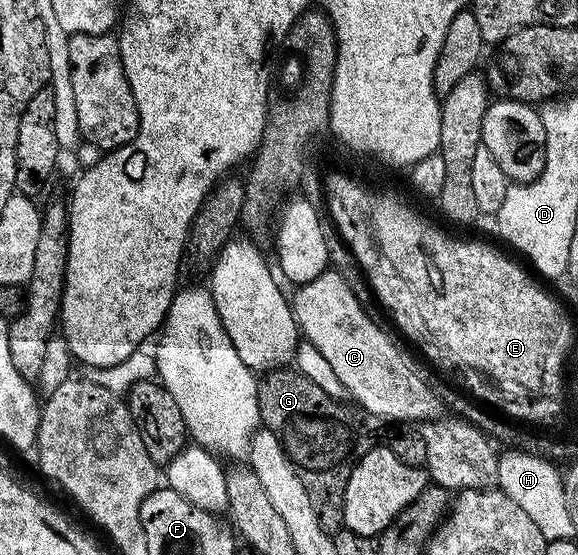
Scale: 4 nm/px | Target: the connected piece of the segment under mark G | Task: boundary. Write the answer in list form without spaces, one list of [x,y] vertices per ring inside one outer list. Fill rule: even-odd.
[[[297,370],[265,373],[258,380],[258,400],[261,427],[279,439],[287,458],[301,473],[320,529],[329,534],[343,531],[344,490],[348,478],[356,462],[376,444],[370,429],[371,417],[353,403],[329,397]]]

